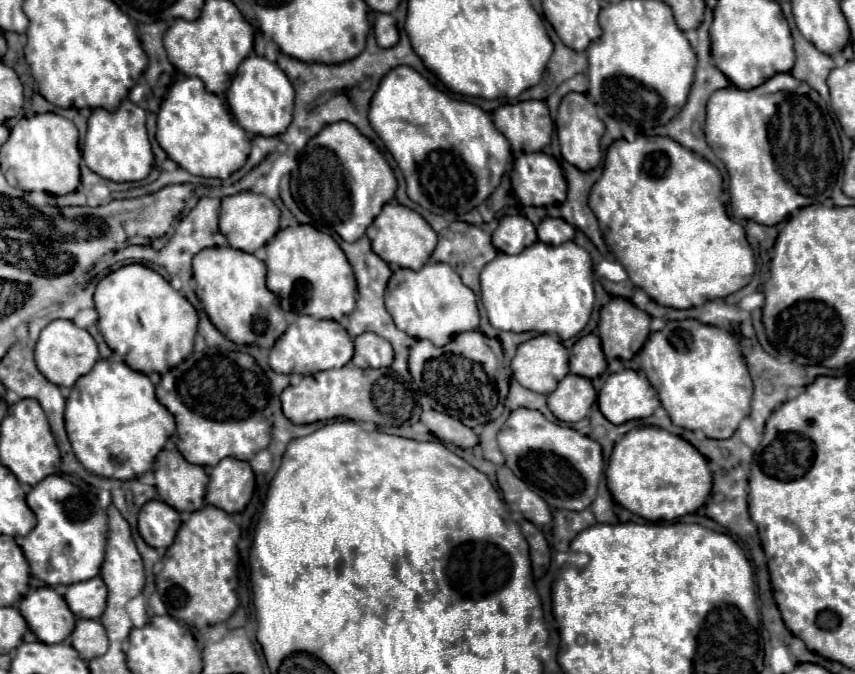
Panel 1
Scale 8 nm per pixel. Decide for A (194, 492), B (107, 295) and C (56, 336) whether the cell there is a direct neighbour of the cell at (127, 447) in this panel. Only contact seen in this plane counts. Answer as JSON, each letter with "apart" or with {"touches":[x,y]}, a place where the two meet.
{"A":{"touches":[156,455]},"B":{"touches":[135,369]},"C":{"touches":[83,374]}}

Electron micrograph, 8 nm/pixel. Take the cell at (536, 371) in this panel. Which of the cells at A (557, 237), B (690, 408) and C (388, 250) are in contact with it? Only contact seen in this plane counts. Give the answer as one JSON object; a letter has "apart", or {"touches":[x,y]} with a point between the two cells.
{"A":"apart","B":"apart","C":"apart"}

